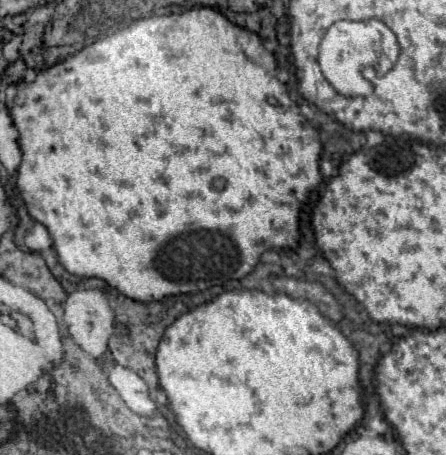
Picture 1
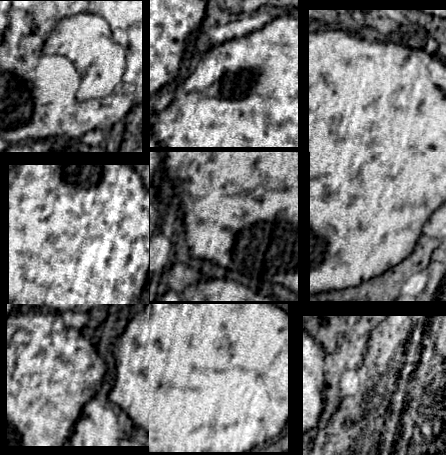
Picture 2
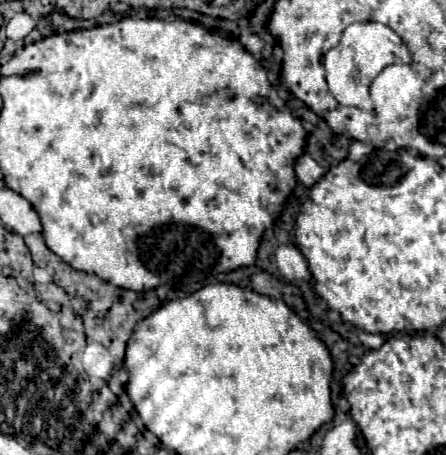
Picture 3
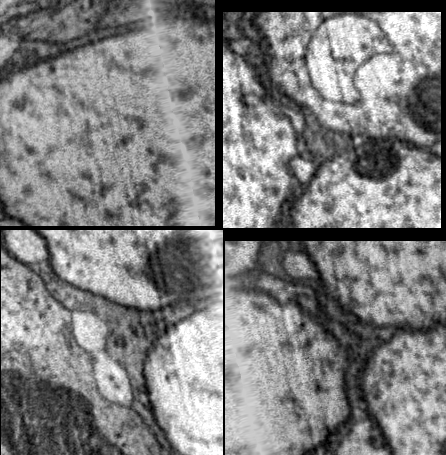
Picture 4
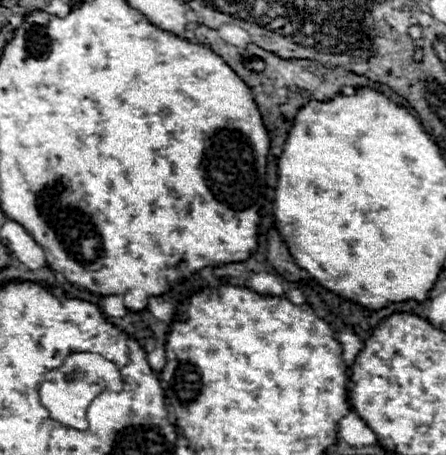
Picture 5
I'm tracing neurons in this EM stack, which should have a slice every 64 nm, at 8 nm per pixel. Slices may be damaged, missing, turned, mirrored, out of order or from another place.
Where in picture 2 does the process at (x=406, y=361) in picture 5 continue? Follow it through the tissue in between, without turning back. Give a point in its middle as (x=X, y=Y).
(x=12, y=393)

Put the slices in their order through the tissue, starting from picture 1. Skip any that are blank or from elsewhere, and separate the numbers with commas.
1, 4, 3, 2, 5

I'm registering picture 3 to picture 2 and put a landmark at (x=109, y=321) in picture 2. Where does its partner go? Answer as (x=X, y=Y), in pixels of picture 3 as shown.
(x=334, y=339)

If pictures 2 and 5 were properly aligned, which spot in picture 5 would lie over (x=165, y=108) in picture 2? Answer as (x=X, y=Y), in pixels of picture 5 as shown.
(x=122, y=307)

